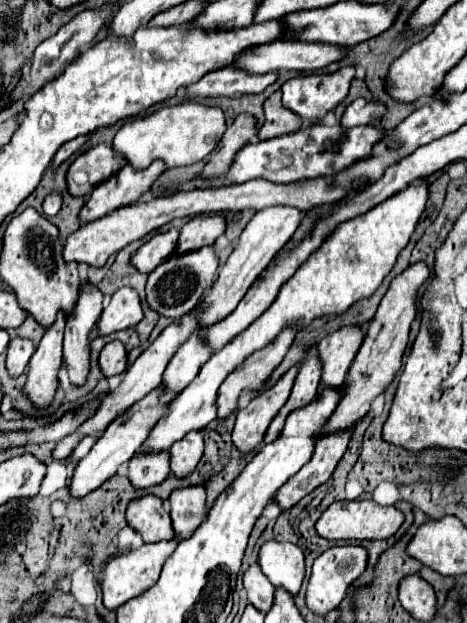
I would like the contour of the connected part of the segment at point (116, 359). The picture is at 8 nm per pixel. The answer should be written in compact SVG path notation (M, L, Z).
M110 341L102 353L100 353L100 369L104 377L114 377L122 375L128 369L128 351L124 343L120 341Z

